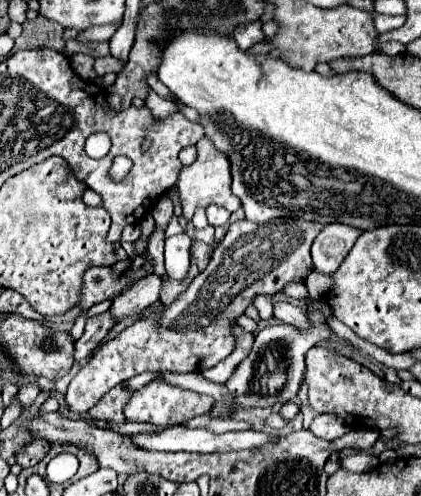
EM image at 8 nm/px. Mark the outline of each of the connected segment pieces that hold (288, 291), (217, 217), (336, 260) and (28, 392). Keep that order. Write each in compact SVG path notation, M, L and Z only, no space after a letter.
M293 281L293 283L287 283L285 287L283 287L283 293L287 295L287 297L291 297L291 299L301 299L305 293L307 293L307 287L305 287L305 283L297 283L297 281Z
M209 205L209 207L207 207L207 219L209 219L209 223L211 223L213 227L225 225L225 223L229 221L229 217L231 217L231 213L229 213L227 209L219 207L219 205Z
M341 223L325 225L311 247L313 271L333 275L361 233L361 229Z
M29 383L26 386L23 386L19 389L17 394L20 403L26 407L27 405L32 405L35 401L37 395L39 394L40 389L34 383Z

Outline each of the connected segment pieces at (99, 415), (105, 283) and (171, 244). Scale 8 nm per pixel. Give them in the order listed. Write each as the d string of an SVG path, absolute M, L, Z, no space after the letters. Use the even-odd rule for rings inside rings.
M117 385L113 389L109 389L97 405L93 405L89 409L89 415L91 419L103 419L103 421L115 421L115 423L123 423L125 417L123 417L123 405L125 401L129 401L131 397L131 391L127 391L123 385Z
M89 267L83 275L83 283L81 283L81 303L77 303L77 307L69 309L63 315L55 315L49 317L49 323L61 323L61 321L75 321L75 317L83 311L93 307L95 303L103 301L103 299L113 299L121 293L121 289L125 285L129 285L135 277L139 277L141 271L135 271L131 275L121 275L115 277L111 273L111 267Z
M181 233L165 239L165 269L171 279L183 279L189 269L191 239Z

